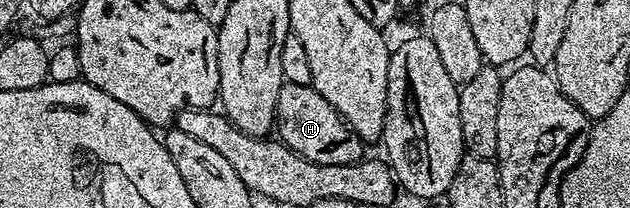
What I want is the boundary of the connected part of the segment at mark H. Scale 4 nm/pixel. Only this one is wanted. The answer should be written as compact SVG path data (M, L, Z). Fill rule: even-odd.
M283 82L276 101L274 118L276 120L276 135L280 142L300 157L304 157L308 161L316 161L316 165L348 165L357 163L359 159L363 158L363 140L351 132L342 118L332 109L332 105L328 105L328 101L324 101L324 97L320 97L320 93L313 85L305 87Z

